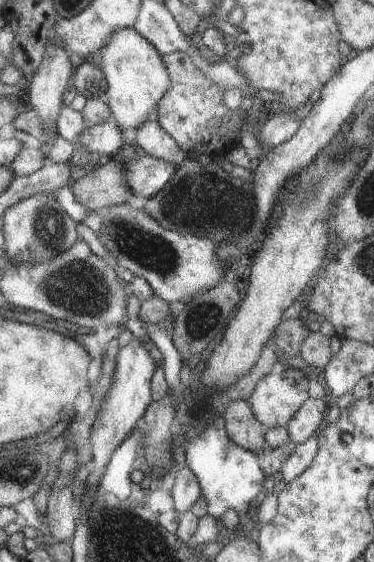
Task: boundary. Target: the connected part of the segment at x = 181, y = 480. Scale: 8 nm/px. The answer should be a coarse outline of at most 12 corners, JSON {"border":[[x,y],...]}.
{"border":[[185,465],[175,473],[174,509],[188,511],[203,495],[197,475]]}

